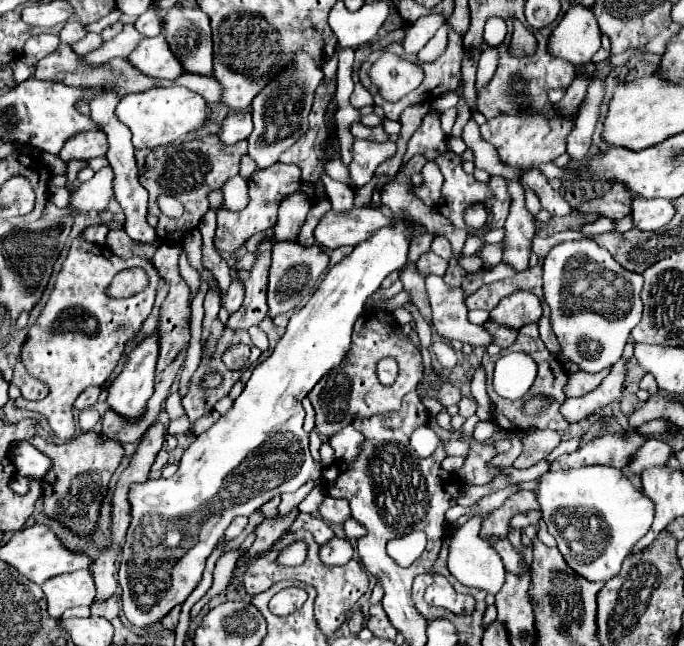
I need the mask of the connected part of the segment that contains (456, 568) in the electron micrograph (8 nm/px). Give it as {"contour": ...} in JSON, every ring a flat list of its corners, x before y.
{"contour":[[473,517,469,519,463,527,459,527,451,537,449,537,449,571,459,579,459,583,467,587,477,587,487,591,489,595,495,595,505,581,505,567,501,563,501,557,479,537,481,529,481,519]]}

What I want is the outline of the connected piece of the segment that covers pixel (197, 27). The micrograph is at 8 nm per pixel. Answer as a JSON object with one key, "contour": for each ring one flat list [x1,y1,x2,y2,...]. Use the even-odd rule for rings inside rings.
{"contour":[[173,7,165,15,165,39,187,73,213,73,213,43,209,17,199,9]]}

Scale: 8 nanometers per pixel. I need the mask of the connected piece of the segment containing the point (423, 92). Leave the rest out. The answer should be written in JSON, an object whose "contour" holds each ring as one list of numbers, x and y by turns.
{"contour":[[449,29,449,45,447,45,447,51,445,51,445,53,443,53,435,63,431,63,431,65,423,65,423,73,425,73,425,77,423,77,421,85,419,85,415,91,407,93,403,99,395,101,395,103,391,103,391,101,387,101,387,99,383,99,383,97,381,97,381,93,379,93,379,89,372,84,369,77,369,70,374,62,381,56,381,51,373,51,369,55,367,61,363,63,359,70,359,80,362,85,370,91,373,97,375,97,375,103,383,107,385,117,389,117,389,119,399,119,399,115,401,115,401,111,403,111,405,107,409,107,409,105,413,105,413,103,419,103,421,98,435,97,435,95,443,95,443,93,447,93,447,91,455,91,456,89,459,89,459,85,461,85,461,63,463,63,463,53,465,53,465,51,463,51,461,35,459,35,455,29]]}

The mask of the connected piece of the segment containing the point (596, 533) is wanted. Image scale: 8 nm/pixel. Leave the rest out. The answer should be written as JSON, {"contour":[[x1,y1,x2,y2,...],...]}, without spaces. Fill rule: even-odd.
{"contour":[[589,465,569,471,547,471,539,479,537,501,569,567,589,581,607,581,619,573,623,559,649,531,655,505,623,471,609,465]]}

